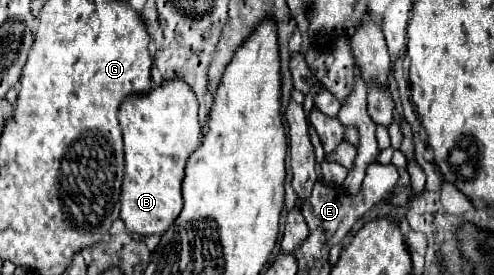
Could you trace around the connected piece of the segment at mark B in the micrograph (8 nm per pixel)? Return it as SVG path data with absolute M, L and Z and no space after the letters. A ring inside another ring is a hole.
M167 79L149 93L129 95L119 107L123 131L124 177L121 185L121 219L129 233L161 235L183 209L181 183L185 163L203 141L195 91L183 79Z

